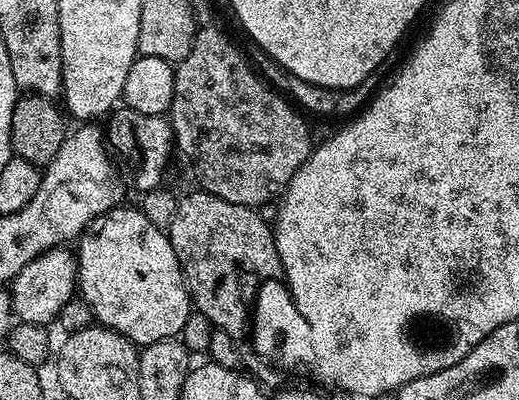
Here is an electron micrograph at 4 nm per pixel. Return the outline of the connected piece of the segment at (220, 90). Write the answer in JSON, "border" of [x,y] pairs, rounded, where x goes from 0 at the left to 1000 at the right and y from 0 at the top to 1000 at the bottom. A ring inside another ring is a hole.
{"border":[[[418,68],[382,70],[376,98],[368,108],[368,128],[360,128],[360,138],[351,153],[339,155],[333,175],[333,263],[326,273],[322,300],[333,315],[339,380],[343,385],[351,383],[372,410],[372,423],[380,430],[380,453],[387,460],[382,465],[393,480],[414,488],[422,498],[437,498],[437,508],[505,518],[503,513],[514,510],[526,490],[528,500],[555,465],[557,448],[565,440],[566,428],[595,395],[599,380],[595,313],[586,303],[590,295],[532,220],[520,218],[509,200],[505,203],[487,185],[487,173],[472,155],[470,138],[441,105],[439,88],[424,83]]]}

